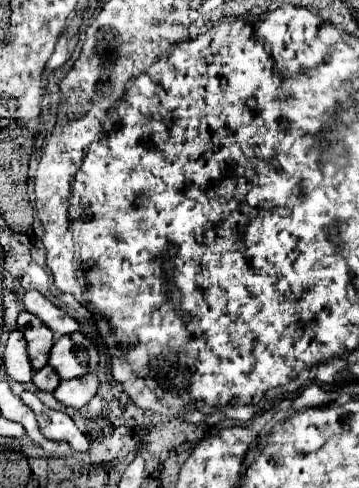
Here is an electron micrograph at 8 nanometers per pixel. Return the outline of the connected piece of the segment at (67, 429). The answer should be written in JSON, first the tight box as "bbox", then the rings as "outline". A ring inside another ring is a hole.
{"bbox":[20,392,88,452],"outline":[[[22,392],[20,398],[36,414],[38,426],[40,426],[40,430],[42,430],[42,434],[46,438],[64,440],[64,442],[68,442],[72,446],[72,450],[78,450],[78,452],[86,452],[88,450],[88,438],[76,428],[76,424],[72,422],[72,418],[66,412],[58,412],[58,410],[46,408],[38,400],[38,396],[32,394],[32,392]]]}

